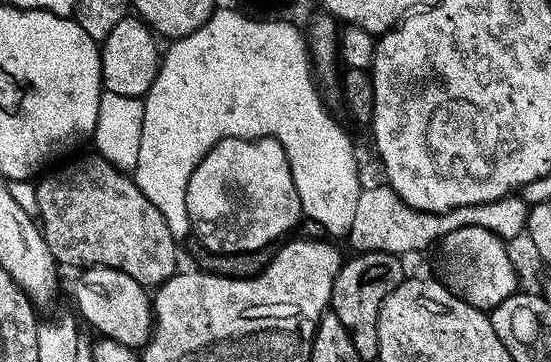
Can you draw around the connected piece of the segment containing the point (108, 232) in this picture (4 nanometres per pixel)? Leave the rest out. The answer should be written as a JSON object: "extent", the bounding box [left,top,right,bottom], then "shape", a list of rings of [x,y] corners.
{"extent":[35,156,178,287],"shape":[[[91,156],[80,157],[77,161],[70,162],[65,169],[60,169],[49,177],[41,176],[35,182],[38,224],[43,230],[53,259],[61,266],[116,268],[145,287],[163,285],[178,272],[176,237],[168,226],[169,218],[162,211],[158,211],[158,207],[154,207],[154,203],[150,203],[146,195],[142,195],[135,180],[125,170],[117,169],[105,157]]]}

